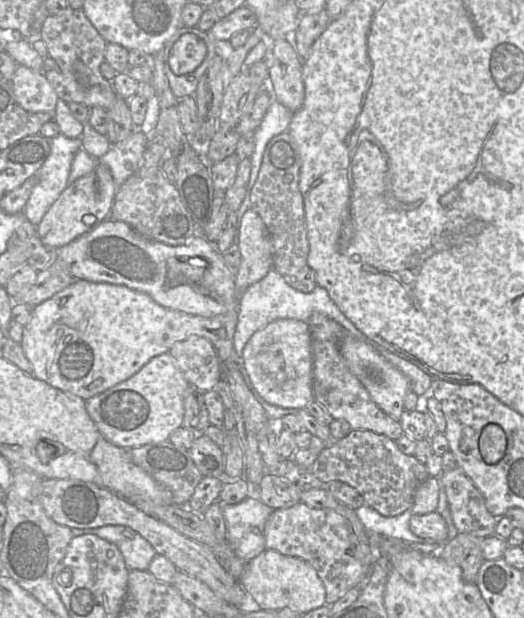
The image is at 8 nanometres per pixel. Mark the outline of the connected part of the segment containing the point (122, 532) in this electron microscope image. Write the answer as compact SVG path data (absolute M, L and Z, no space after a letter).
M105 525L99 528L72 528L74 537L94 534L115 544L120 550L128 570L145 571L157 555L153 546L132 528L123 525Z

